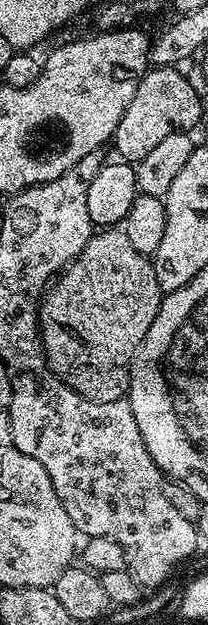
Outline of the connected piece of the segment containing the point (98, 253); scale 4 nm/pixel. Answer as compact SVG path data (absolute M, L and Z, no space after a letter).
M122 229L96 230L91 236L89 245L85 245L83 252L69 266L63 268L54 282L43 292L39 304L39 336L43 339L43 355L47 358L51 372L69 389L73 389L78 395L89 401L97 401L98 403L120 402L127 394L127 384L131 378L131 365L139 353L139 347L143 343L145 333L149 333L149 325L153 325L153 317L157 317L164 294L165 292L157 285L154 262L148 256L137 253L137 249L133 249L133 244L130 243L129 237L125 237Z

